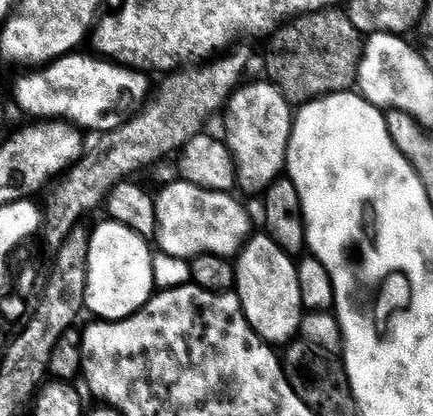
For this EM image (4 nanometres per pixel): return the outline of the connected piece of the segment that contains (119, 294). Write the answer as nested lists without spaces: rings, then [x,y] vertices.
[[[103,220],[98,227],[90,230],[84,306],[94,313],[95,319],[119,322],[144,308],[144,304],[154,297],[154,258],[150,255],[150,246],[147,239],[132,232],[132,228],[124,228],[124,224],[119,222]]]

